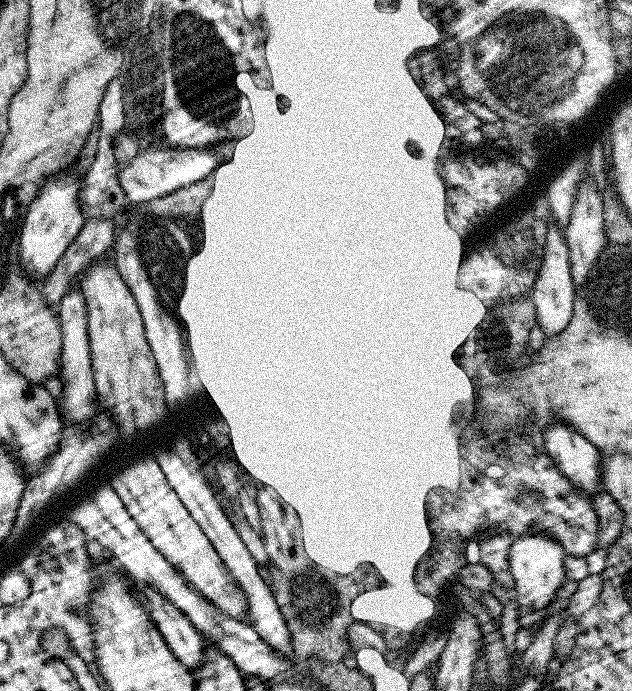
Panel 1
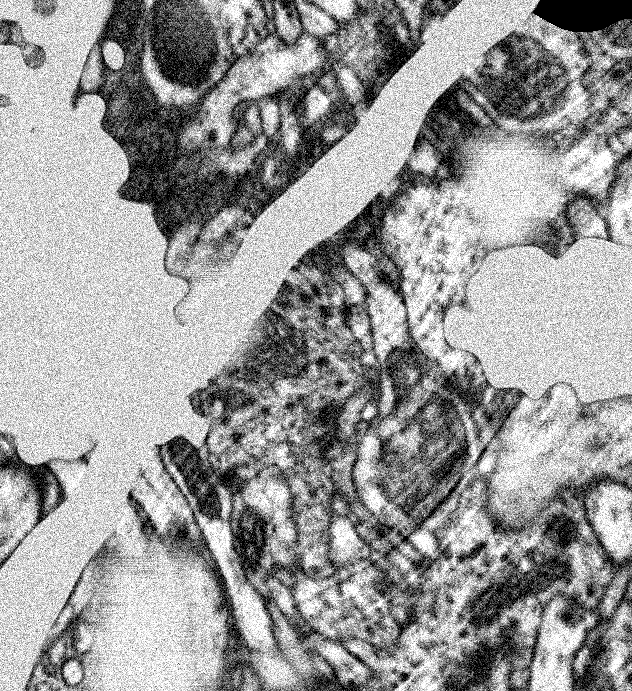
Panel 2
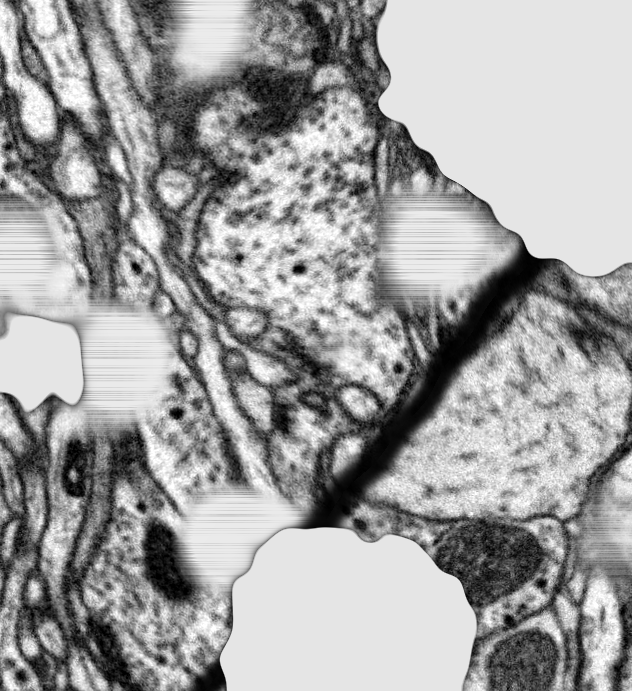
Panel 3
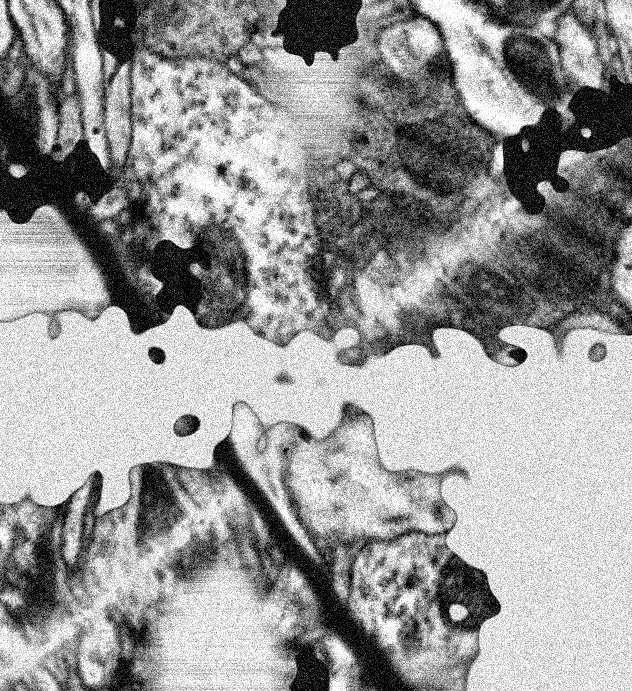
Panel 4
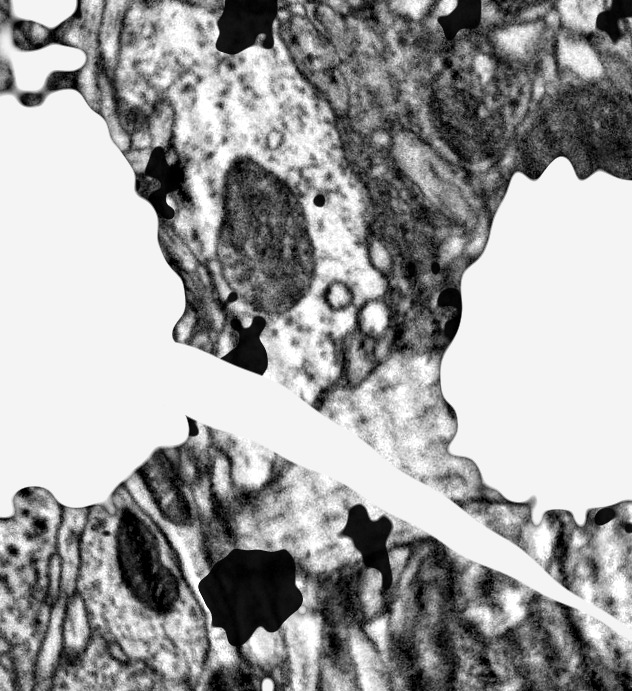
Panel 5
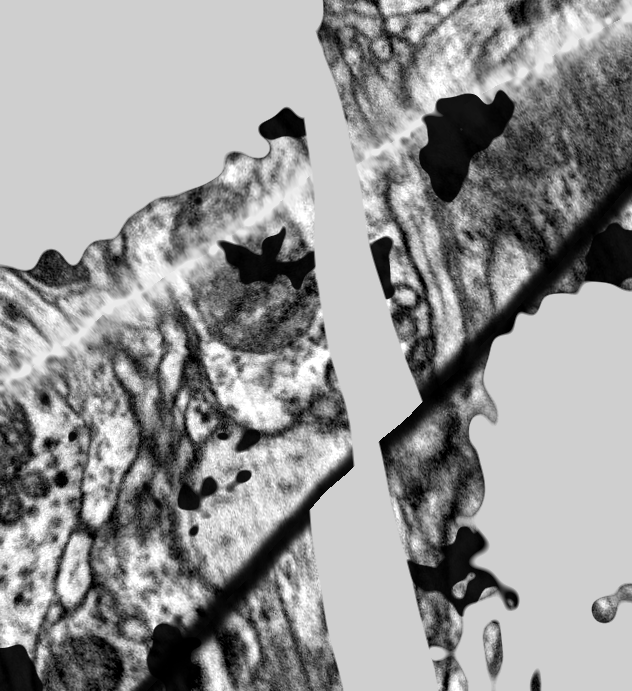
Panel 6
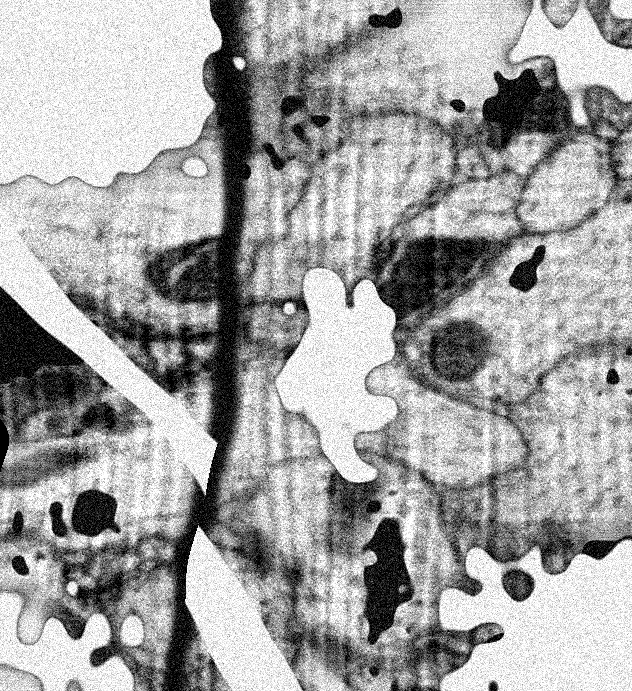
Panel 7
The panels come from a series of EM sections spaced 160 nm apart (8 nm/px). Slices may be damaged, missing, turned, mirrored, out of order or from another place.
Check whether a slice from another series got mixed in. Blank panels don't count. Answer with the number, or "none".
7

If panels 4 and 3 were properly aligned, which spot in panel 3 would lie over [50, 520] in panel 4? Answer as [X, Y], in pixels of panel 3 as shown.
[40, 544]

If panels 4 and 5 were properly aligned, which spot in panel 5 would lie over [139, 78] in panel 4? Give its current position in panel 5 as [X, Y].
[178, 38]

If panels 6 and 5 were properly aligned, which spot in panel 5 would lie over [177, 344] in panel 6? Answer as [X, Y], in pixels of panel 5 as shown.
[195, 312]

